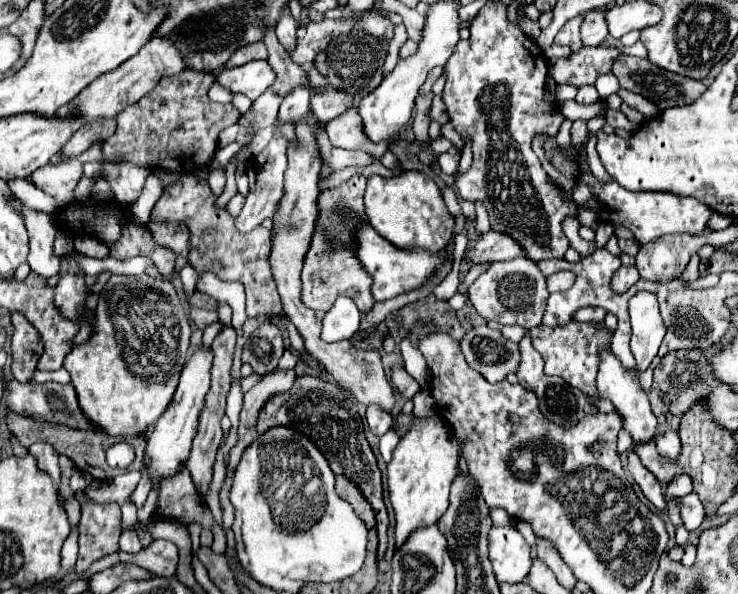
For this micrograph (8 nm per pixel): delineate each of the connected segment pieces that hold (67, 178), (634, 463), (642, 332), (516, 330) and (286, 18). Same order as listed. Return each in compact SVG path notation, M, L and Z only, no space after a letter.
M93 145L73 159L67 159L67 161L55 165L45 165L45 167L37 169L33 173L33 183L41 191L49 193L57 201L59 207L63 207L63 205L67 205L69 201L75 199L73 191L75 191L75 185L79 183L79 179L83 177L83 165L87 161L100 160L123 162L123 159L114 157L103 159L101 145Z
M629 449L629 457L627 457L627 459L629 459L627 467L629 467L635 483L637 483L637 485L641 487L641 491L645 493L645 497L647 497L657 509L665 509L665 499L663 499L663 493L661 493L661 485L659 485L659 481L655 479L655 475L643 467L643 463L641 463L641 459L637 457L635 449Z
M639 291L629 303L629 313L633 325L631 351L637 357L637 369L643 371L657 355L661 339L665 337L657 297L649 291Z
M487 321L487 325L489 325L491 329L501 331L503 337L507 337L507 339L511 339L511 341L515 341L515 343L525 335L525 329L521 329L521 327L507 327L507 325L501 325L501 323L495 323L495 321Z
M285 7L277 21L277 37L287 51L291 51L295 47L295 37L297 37L295 33L297 33L297 23L295 23L289 7Z

